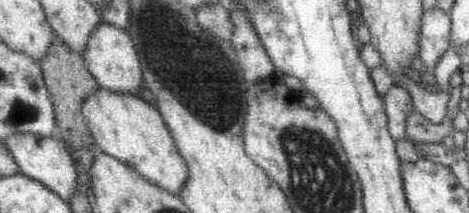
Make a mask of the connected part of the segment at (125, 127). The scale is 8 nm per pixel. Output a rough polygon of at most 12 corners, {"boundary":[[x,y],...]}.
{"boundary":[[102,86],[84,112],[101,151],[182,194],[190,164],[160,107]]}

